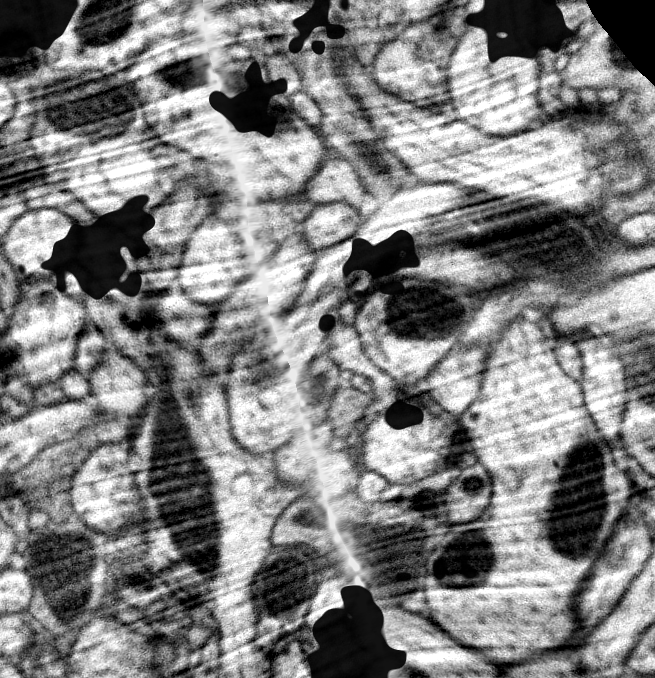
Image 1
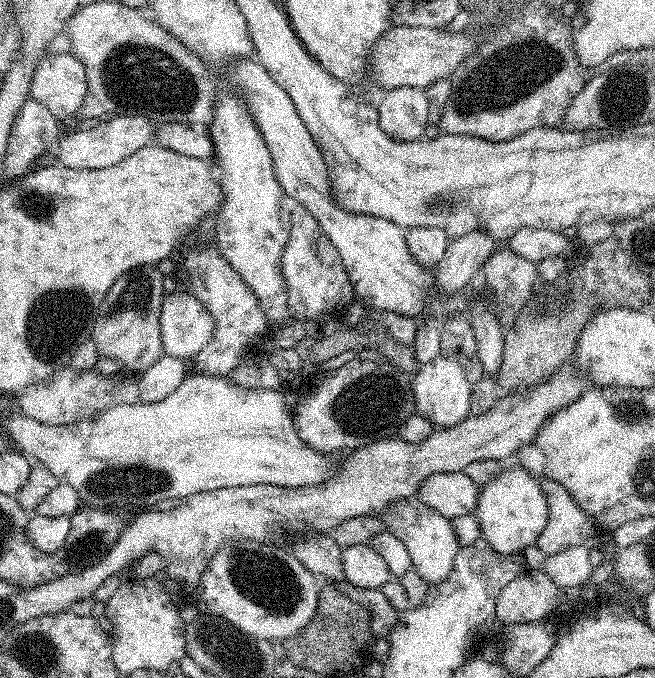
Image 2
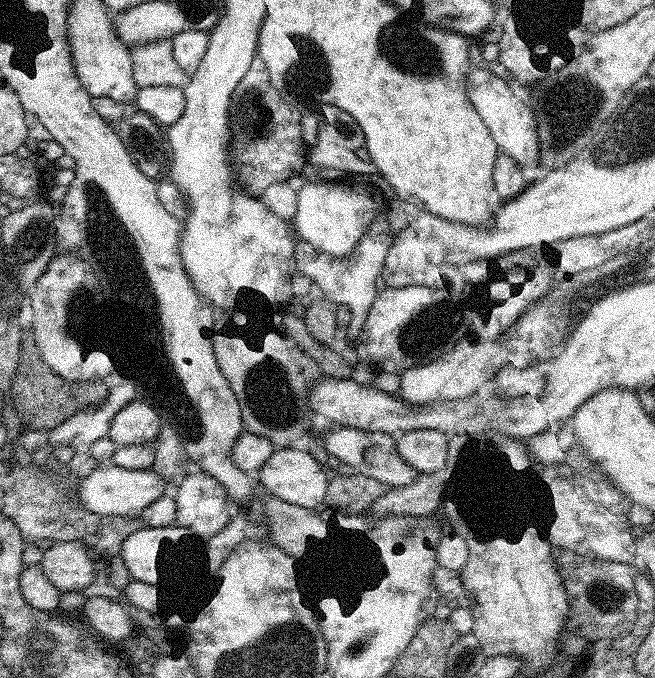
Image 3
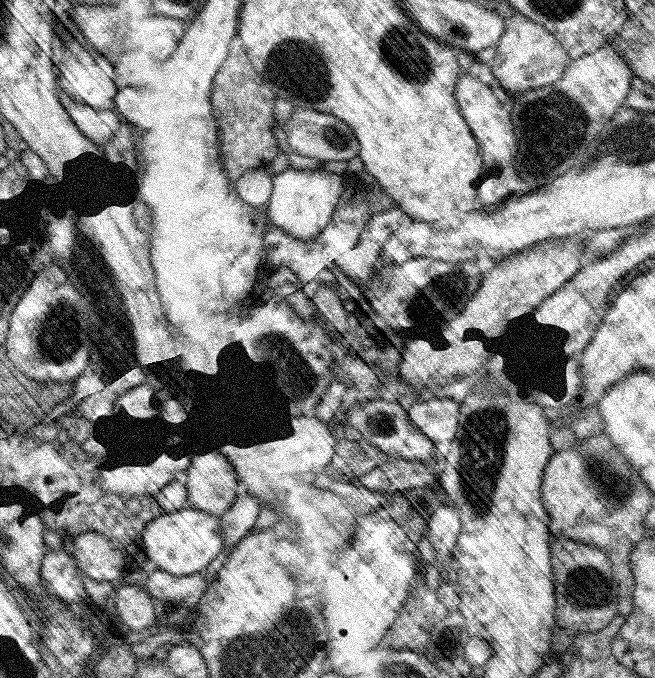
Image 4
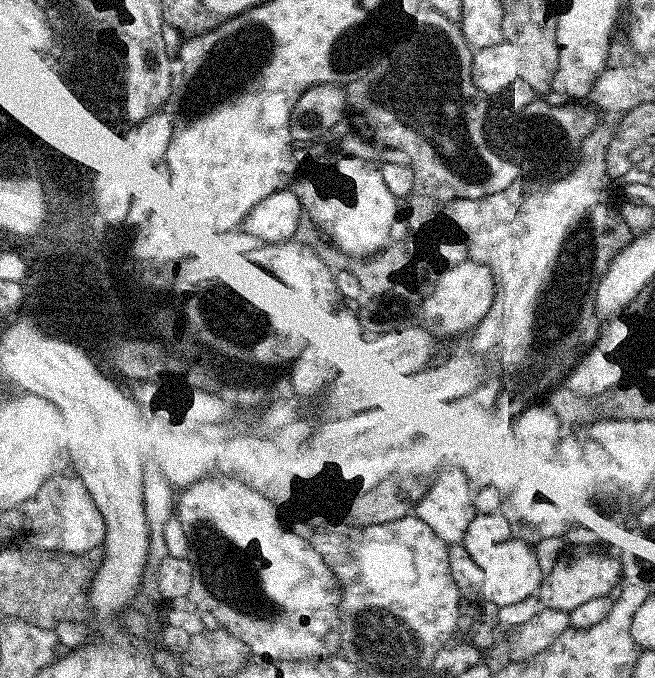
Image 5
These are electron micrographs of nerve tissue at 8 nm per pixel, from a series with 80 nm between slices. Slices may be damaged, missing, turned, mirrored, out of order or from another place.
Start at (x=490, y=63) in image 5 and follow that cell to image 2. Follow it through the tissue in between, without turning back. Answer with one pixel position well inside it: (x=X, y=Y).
(x=61, y=502)

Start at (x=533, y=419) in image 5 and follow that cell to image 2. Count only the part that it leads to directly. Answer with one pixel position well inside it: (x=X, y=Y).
(x=367, y=570)

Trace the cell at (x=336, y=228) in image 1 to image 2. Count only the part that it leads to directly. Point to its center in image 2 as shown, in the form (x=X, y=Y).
(x=429, y=246)

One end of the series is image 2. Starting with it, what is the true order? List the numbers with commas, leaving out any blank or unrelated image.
2, 4, 3, 1, 5

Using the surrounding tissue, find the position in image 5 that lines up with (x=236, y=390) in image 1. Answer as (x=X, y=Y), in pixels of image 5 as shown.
(x=456, y=346)

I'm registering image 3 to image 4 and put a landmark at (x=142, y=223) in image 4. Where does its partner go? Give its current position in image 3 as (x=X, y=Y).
(x=163, y=203)

